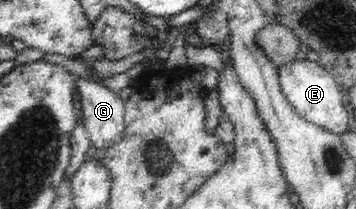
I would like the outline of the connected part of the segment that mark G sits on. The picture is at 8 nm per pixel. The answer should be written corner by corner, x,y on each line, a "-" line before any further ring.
78,77
75,88
80,94
84,127
97,149
108,149
124,134
125,110
119,93
98,81

